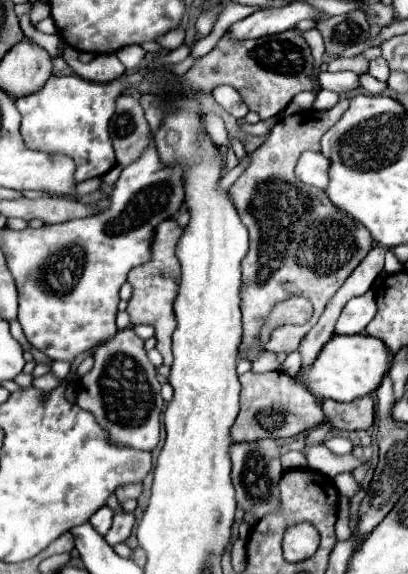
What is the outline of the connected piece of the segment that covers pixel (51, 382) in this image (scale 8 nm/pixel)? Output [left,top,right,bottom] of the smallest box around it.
[33,372,61,392]

